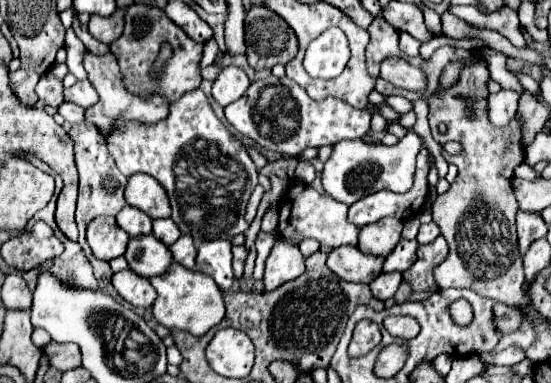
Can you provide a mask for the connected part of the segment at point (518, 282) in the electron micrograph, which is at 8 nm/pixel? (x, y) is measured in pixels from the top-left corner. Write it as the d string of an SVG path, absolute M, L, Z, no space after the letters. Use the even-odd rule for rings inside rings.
M374 17L372 25L368 27L370 43L366 47L366 67L368 73L376 79L376 91L388 95L402 95L410 101L424 99L430 107L430 129L432 137L444 145L448 141L460 141L464 145L460 155L450 155L442 151L444 159L448 163L454 163L458 167L458 177L450 185L450 189L432 203L434 223L440 227L440 233L448 241L450 255L444 263L440 263L434 269L434 277L440 289L448 287L468 287L474 289L478 295L488 297L492 301L502 301L506 305L518 305L528 307L522 283L524 283L524 267L522 267L522 255L518 251L518 239L516 239L516 213L518 203L514 197L514 169L524 163L524 137L522 137L522 123L518 117L514 117L508 125L496 127L488 119L488 79L490 71L484 61L474 59L474 55L466 49L456 49L450 45L438 47L428 61L424 61L420 55L410 57L410 63L424 69L428 75L428 89L426 91L406 91L398 89L384 79L380 79L380 61L386 55L400 55L398 47L398 31L382 17ZM450 61L464 61L464 67L460 71L458 81L442 89L440 77L444 73L444 67ZM438 123L446 123L448 133L438 133Z

